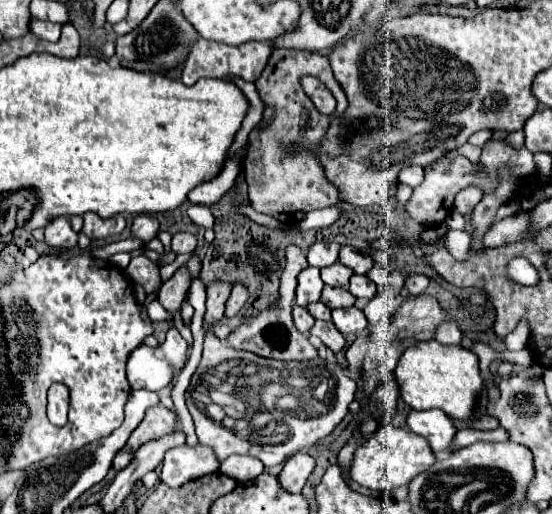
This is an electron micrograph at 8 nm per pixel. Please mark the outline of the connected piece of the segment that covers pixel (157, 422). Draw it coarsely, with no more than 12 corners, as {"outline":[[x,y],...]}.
{"outline":[[151,406],[111,468],[117,472],[149,440],[177,430],[175,412]]}

